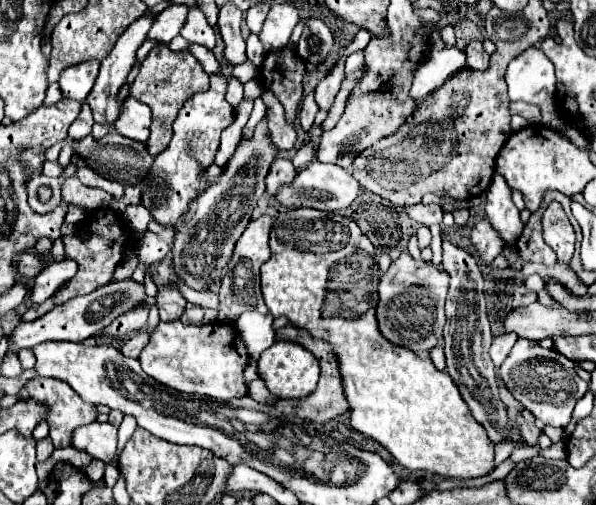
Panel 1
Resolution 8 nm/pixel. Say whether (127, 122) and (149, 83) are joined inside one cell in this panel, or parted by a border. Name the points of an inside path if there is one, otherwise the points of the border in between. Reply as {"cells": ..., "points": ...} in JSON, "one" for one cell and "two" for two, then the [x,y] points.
{"cells":"two","points":[[131,94],[132,97],[150,107],[152,112],[150,136],[145,143]]}

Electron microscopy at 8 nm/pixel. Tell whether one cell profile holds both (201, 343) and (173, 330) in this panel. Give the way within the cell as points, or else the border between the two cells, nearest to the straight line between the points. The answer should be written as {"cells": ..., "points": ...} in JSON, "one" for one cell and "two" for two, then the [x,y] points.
{"cells":"one","points":[[187,334]]}

